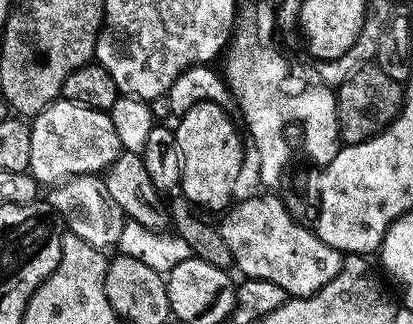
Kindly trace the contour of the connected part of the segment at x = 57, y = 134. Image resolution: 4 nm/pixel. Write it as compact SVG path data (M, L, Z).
M64 99L52 101L39 116L32 118L29 134L31 135L31 159L27 172L41 187L45 187L45 185L53 187L58 183L65 183L73 177L104 174L109 165L115 163L117 156L123 151L118 132L115 131L110 114L106 110L92 109Z

